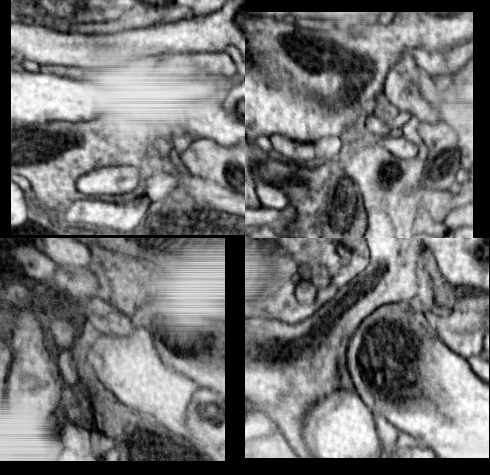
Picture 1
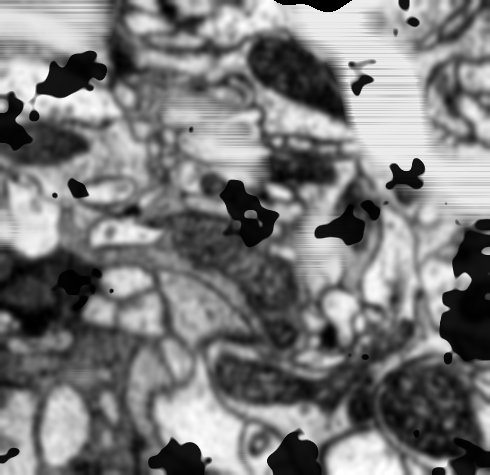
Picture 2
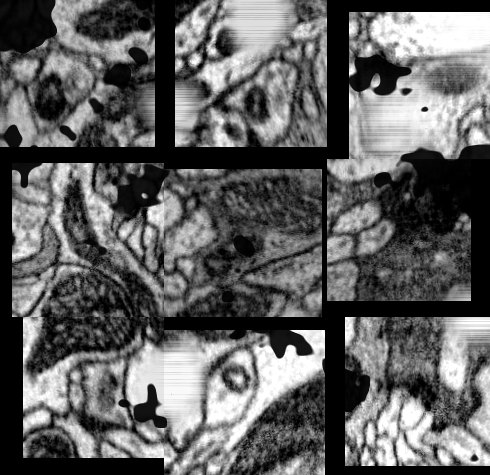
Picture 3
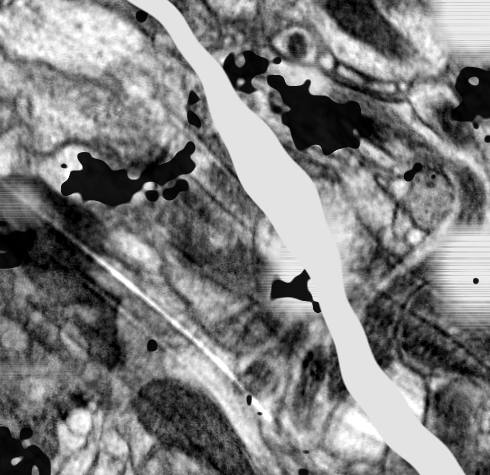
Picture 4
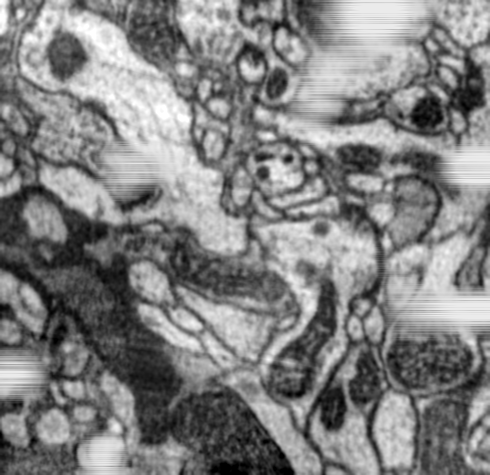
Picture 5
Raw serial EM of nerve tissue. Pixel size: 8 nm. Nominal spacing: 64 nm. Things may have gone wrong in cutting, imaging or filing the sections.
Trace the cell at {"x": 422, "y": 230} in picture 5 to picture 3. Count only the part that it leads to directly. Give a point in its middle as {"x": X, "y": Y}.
{"x": 114, "y": 170}

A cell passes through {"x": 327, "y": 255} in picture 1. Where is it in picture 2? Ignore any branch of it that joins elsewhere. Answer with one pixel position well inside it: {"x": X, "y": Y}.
{"x": 360, "y": 324}

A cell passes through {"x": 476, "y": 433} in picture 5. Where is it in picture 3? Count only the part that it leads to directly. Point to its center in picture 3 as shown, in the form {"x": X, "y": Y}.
{"x": 76, "y": 394}

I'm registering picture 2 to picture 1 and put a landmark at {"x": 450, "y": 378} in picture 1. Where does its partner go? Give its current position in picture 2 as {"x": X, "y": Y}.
{"x": 489, "y": 429}

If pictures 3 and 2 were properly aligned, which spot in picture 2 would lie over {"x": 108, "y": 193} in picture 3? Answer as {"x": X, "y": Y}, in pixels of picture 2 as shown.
{"x": 368, "y": 263}

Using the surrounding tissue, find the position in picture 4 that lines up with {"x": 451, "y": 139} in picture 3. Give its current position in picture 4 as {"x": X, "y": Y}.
{"x": 44, "y": 135}

